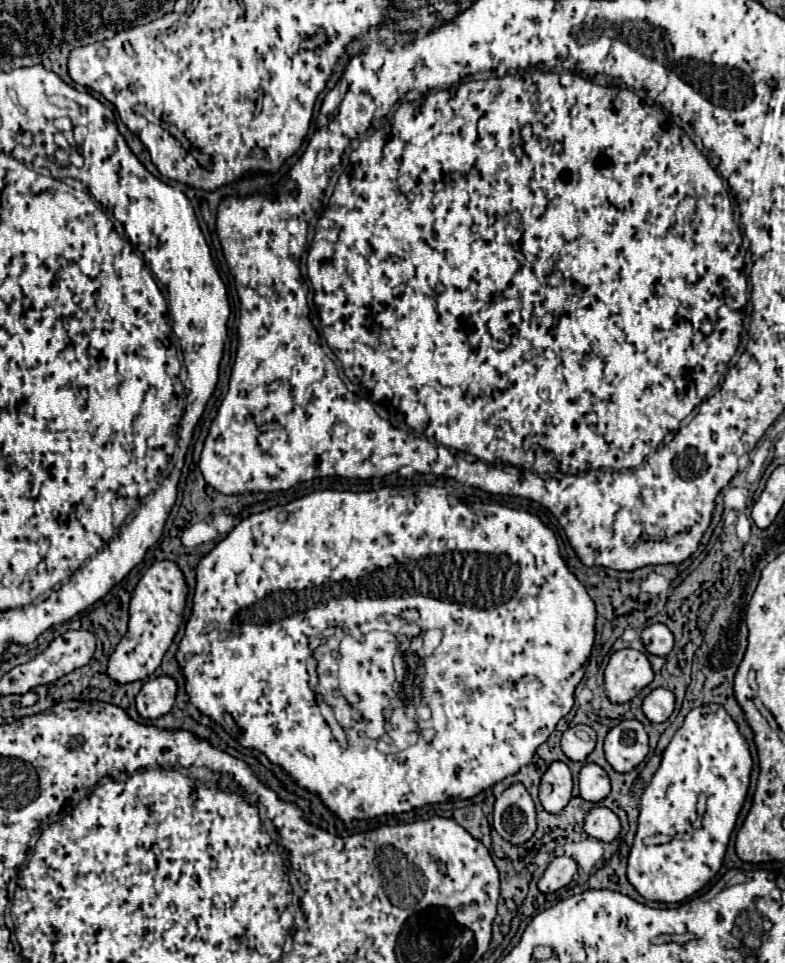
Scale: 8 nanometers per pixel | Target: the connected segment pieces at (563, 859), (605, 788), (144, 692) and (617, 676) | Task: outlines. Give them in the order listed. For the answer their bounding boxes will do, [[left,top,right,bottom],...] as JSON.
[[539,856,577,894],[579,764,611,802],[135,676,177,720],[605,648,655,704]]

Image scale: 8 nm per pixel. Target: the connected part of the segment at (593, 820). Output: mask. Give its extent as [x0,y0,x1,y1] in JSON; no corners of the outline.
[585,808,621,842]

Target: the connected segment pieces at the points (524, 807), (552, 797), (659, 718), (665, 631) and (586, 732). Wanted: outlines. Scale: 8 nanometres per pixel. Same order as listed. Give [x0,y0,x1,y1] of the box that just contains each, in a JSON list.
[[495,784,537,846],[539,762,573,814],[643,688,675,724],[641,624,673,658],[561,726,597,762]]

